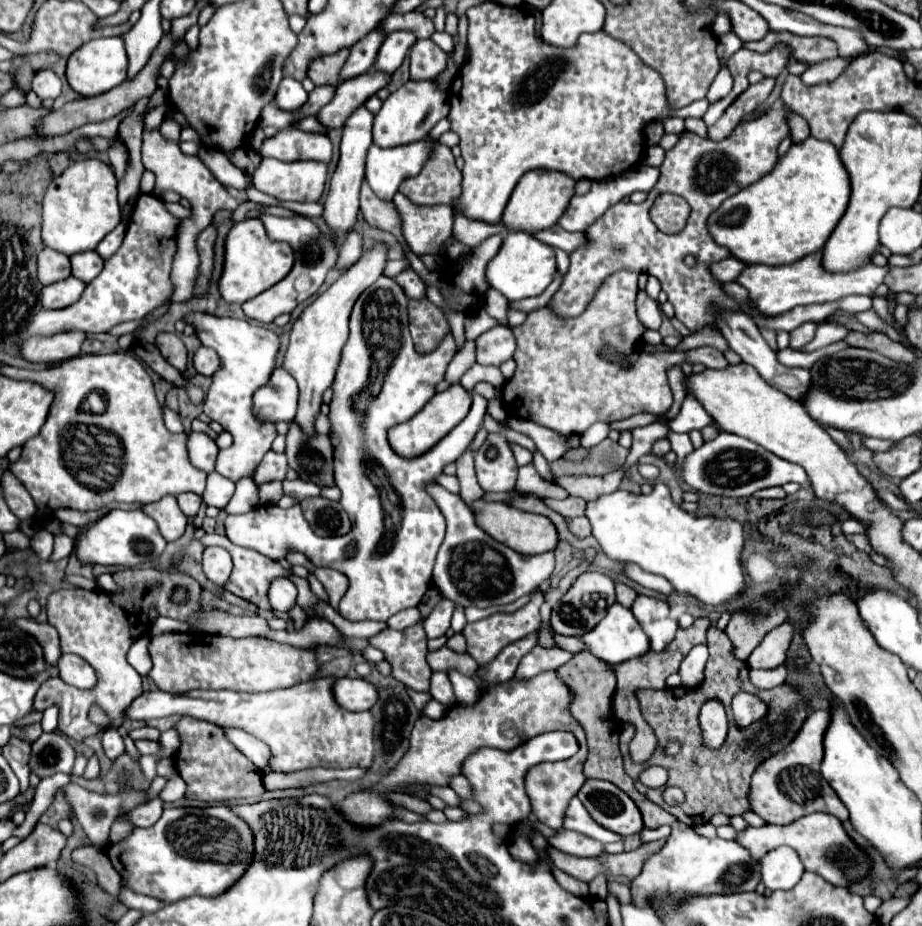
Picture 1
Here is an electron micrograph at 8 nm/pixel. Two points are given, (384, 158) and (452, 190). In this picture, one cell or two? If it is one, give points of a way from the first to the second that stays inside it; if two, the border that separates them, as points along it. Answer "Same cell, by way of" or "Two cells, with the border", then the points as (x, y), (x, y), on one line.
Two cells, with the border (399, 191), (402, 181), (420, 174), (422, 167), (427, 163), (428, 157), (431, 155), (433, 149), (432, 140)

